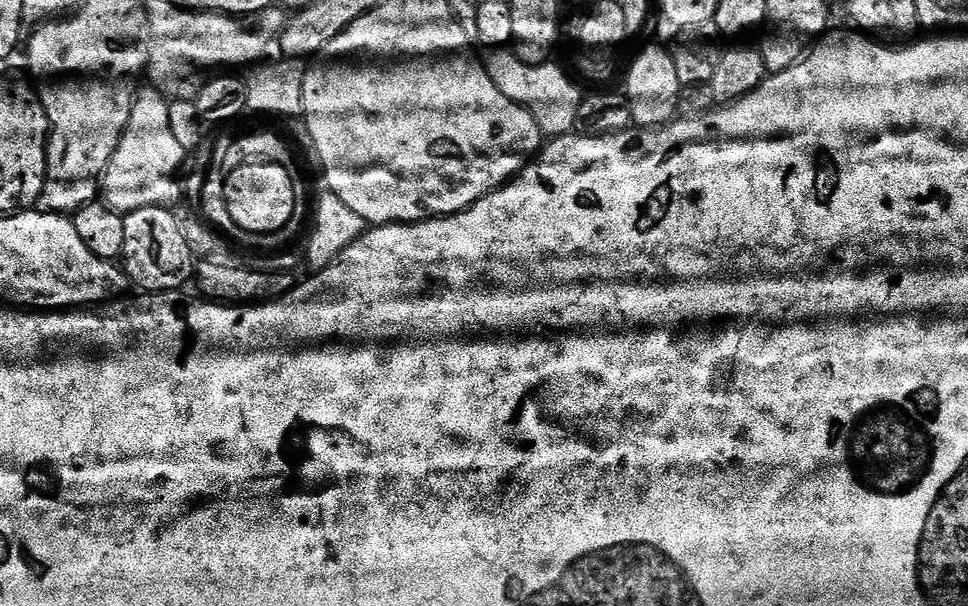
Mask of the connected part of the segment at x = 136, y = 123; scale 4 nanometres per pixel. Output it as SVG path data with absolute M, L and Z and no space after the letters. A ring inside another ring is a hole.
M147 87L135 93L130 122L102 177L103 203L121 214L146 206L172 206L180 196L180 188L172 175L179 170L186 150L178 146L170 130L169 97L164 97L159 87Z

